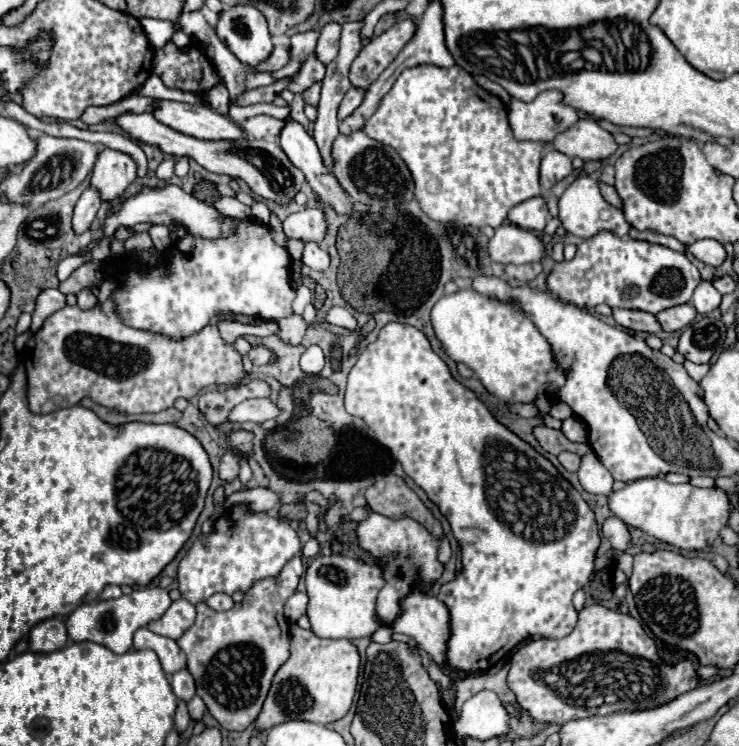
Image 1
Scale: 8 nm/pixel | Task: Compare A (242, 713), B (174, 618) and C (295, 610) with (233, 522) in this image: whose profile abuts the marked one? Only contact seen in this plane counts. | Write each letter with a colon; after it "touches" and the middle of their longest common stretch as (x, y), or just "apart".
A: touches (272, 577)
B: touches (188, 600)
C: apart

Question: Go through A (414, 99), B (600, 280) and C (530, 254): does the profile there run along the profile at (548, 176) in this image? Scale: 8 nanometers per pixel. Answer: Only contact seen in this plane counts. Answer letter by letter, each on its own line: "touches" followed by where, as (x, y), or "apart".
A: touches (539, 169)
B: apart
C: apart

